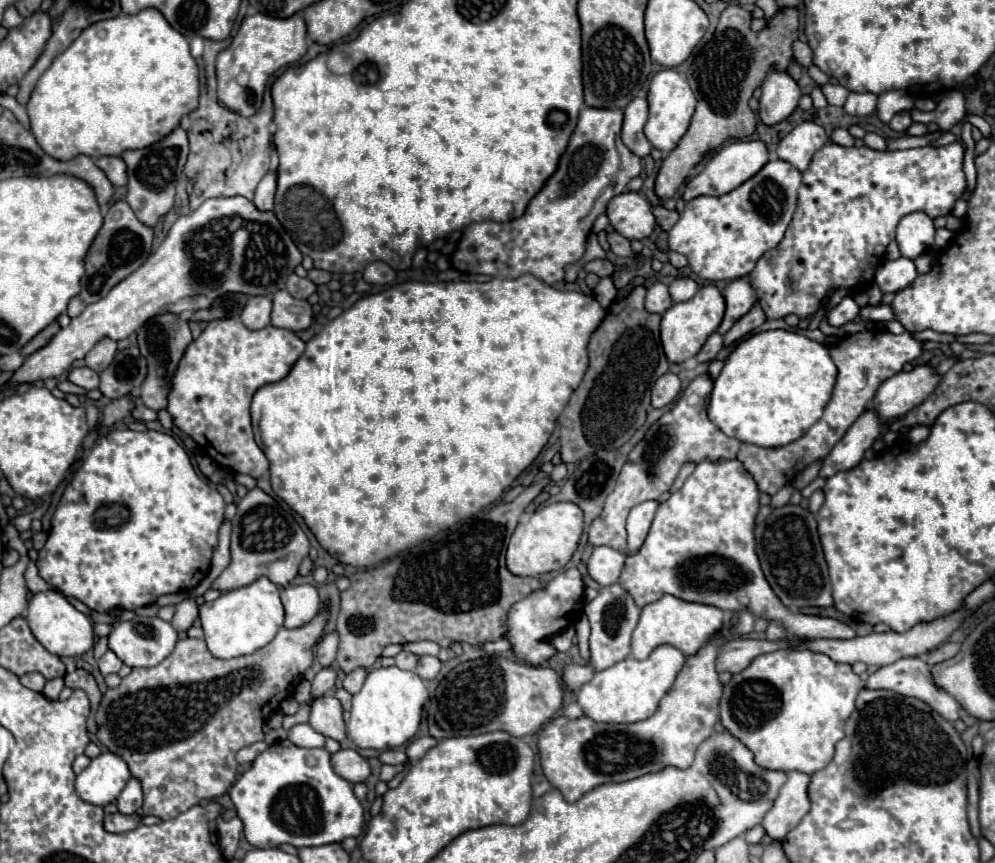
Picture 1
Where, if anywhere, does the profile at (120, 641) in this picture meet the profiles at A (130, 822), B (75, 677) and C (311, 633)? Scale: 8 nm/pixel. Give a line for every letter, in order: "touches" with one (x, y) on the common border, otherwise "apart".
A: apart
B: apart
C: touches (161, 661)

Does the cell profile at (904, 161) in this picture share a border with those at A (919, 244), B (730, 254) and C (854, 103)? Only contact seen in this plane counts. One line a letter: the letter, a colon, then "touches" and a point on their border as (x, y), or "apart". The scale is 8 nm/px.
A: touches (909, 213)
B: touches (791, 218)
C: apart

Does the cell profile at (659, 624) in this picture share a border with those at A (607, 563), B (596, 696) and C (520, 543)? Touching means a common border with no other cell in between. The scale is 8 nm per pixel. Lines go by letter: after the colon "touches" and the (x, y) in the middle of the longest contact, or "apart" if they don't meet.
A: apart
B: touches (658, 646)
C: apart

